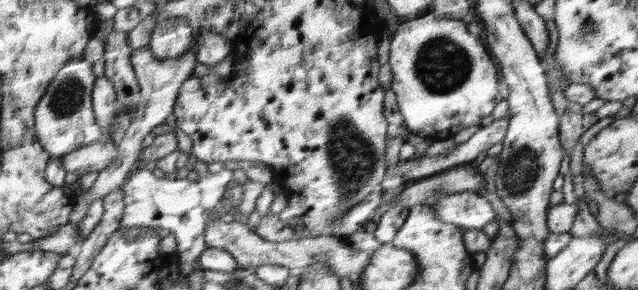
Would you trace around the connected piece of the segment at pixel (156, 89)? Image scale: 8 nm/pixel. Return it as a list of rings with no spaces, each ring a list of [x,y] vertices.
[[[200,27],[194,28],[193,44],[191,44],[191,48],[181,58],[161,60],[151,50],[150,43],[134,50],[132,60],[142,86],[142,95],[140,96],[140,102],[137,104],[137,110],[133,115],[133,122],[119,141],[119,156],[111,162],[111,166],[107,166],[104,171],[100,171],[99,177],[93,186],[77,198],[69,224],[82,223],[83,219],[87,218],[87,214],[89,214],[89,210],[91,210],[91,206],[93,206],[95,200],[99,200],[99,198],[106,199],[111,192],[115,192],[117,188],[123,186],[127,176],[129,176],[131,170],[133,170],[140,160],[141,153],[145,147],[143,140],[151,132],[154,133],[154,130],[159,125],[165,123],[171,114],[175,114],[177,102],[183,88],[183,82],[192,77],[193,68],[198,61],[197,39],[203,35],[204,31]]]

